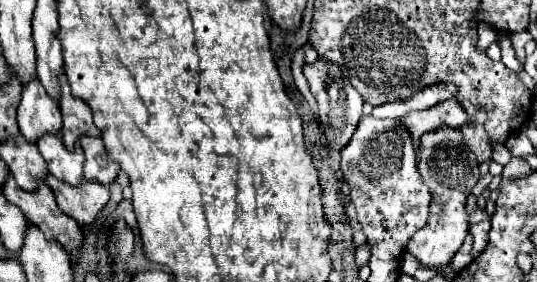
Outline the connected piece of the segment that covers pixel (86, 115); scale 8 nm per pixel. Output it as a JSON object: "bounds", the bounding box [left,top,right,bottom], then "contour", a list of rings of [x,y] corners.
{"bounds":[60,72,100,150],"contour":[[[60,72],[60,92],[62,92],[60,94],[60,110],[62,110],[62,118],[64,118],[60,134],[62,134],[62,140],[68,146],[68,150],[72,150],[72,146],[84,134],[100,136],[100,130],[92,122],[90,106],[82,98],[76,98],[70,92],[70,86],[68,86],[64,72]]]}

